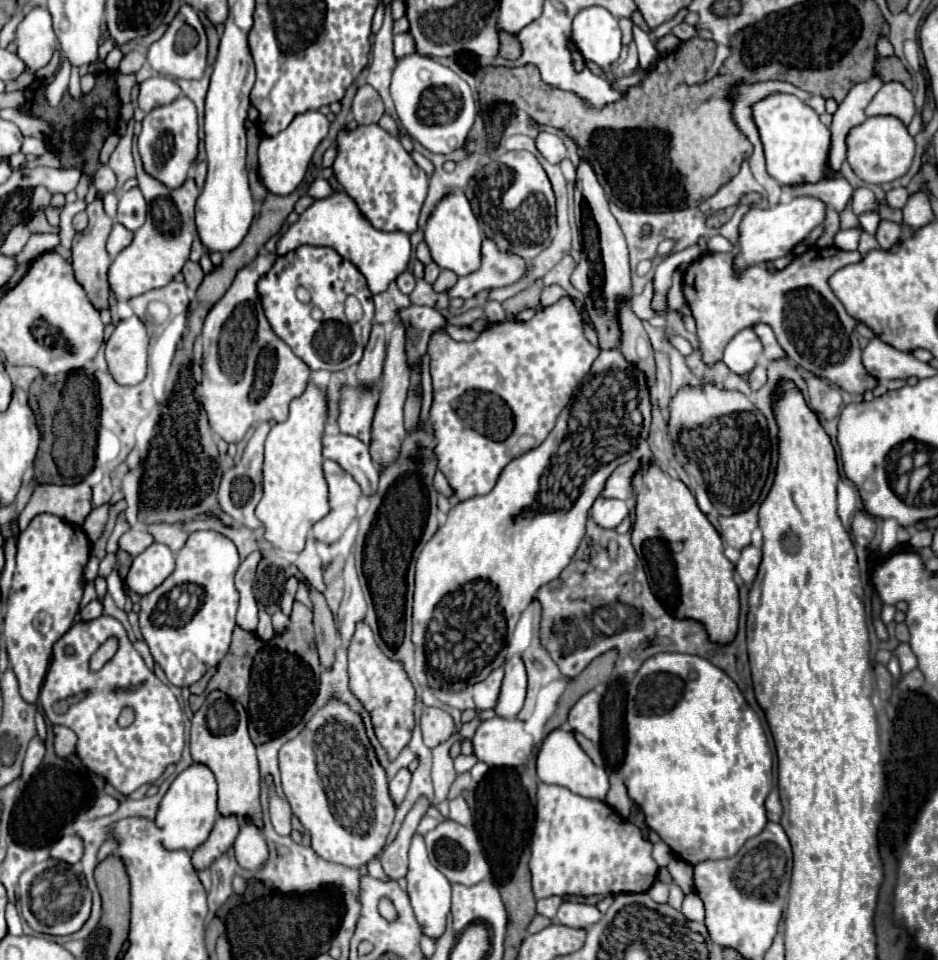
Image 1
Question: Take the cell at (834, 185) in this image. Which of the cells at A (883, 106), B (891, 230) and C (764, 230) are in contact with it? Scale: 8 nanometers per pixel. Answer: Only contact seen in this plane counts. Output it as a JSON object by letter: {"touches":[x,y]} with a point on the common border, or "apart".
{"A":"apart","B":"apart","C":{"touches":[819,199]}}

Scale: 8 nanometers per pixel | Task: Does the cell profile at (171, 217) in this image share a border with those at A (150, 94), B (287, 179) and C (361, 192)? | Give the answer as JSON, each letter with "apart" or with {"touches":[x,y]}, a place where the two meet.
{"A":"apart","B":"apart","C":"apart"}

